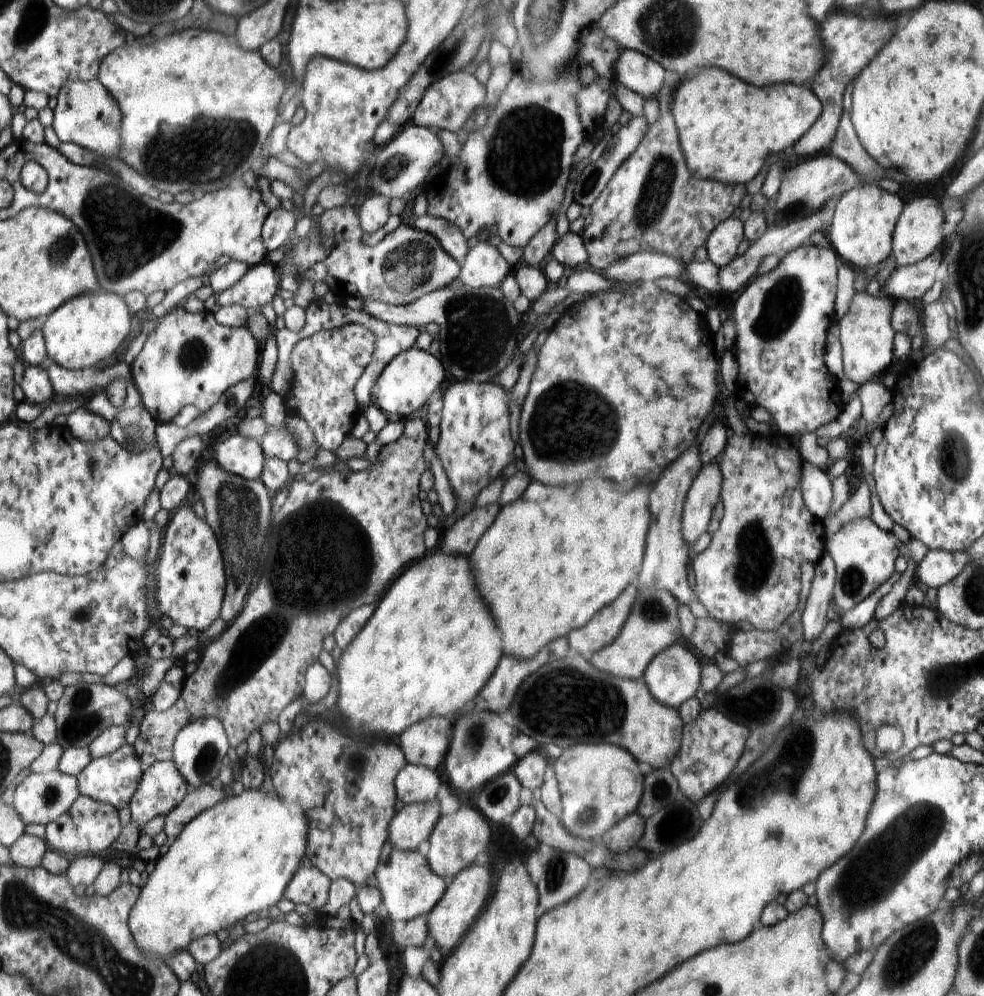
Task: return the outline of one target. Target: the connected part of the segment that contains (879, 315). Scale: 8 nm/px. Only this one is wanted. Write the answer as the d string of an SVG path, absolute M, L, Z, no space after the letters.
M855 292L848 312L838 320L838 332L842 346L844 374L856 384L864 384L885 374L895 364L893 340L895 330L891 325L891 314L895 301L890 297L880 298L868 293Z

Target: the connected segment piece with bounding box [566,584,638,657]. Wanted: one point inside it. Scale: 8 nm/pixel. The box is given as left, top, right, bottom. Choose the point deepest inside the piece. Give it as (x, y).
(602, 632)

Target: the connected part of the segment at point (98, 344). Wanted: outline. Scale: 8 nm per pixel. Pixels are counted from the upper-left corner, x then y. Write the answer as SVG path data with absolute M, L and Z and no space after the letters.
M86 293L66 301L64 305L46 317L41 328L45 335L47 360L68 370L94 367L112 356L130 332L130 312L122 297L114 293Z

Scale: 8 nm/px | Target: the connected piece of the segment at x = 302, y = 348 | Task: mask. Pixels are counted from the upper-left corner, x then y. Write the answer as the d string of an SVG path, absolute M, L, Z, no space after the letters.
M358 323L303 338L292 352L293 381L289 393L282 397L286 414L302 417L316 436L344 434L344 424L360 418L354 384L370 362L375 346L375 334Z

